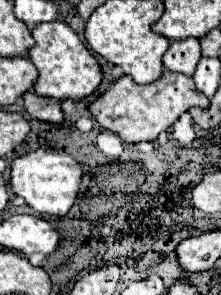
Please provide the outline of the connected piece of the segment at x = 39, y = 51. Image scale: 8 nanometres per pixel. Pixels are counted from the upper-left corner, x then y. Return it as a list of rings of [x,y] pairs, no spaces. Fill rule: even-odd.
[[[46,22],[38,24],[32,30],[36,46],[30,48],[30,60],[38,68],[38,80],[34,90],[38,96],[54,100],[84,100],[90,96],[102,82],[102,68],[98,60],[88,52],[78,34],[64,22]]]

